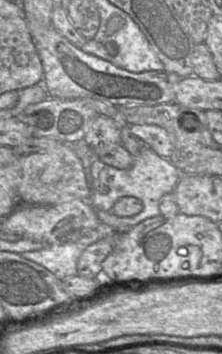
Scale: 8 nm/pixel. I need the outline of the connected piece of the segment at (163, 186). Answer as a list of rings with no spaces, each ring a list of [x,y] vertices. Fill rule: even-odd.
[[[147,145],[142,146],[139,154],[134,157],[133,165],[128,169],[118,169],[97,159],[92,162],[90,172],[93,181],[88,203],[95,210],[110,211],[110,215],[105,216],[104,223],[117,232],[127,231],[145,219],[160,215],[160,199],[165,194],[174,191],[183,175],[180,169],[174,166],[168,159],[159,156]],[[102,185],[107,186],[109,189],[106,194],[102,194]],[[126,196],[138,198],[143,204],[142,211],[130,217],[114,215],[111,212],[112,207],[118,199]]]

